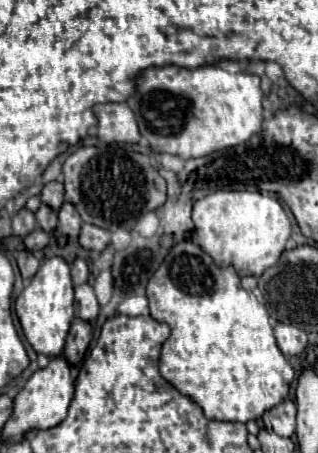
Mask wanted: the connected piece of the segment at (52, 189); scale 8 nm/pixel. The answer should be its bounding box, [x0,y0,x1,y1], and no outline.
[41,181,63,211]

